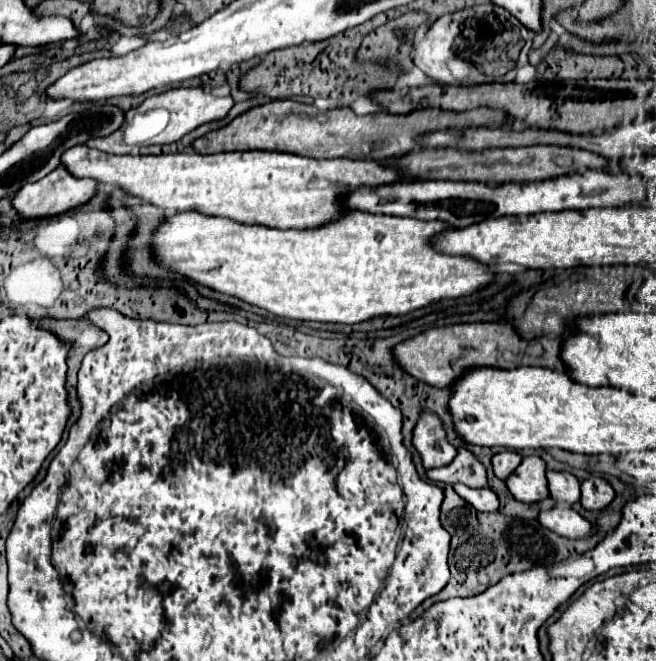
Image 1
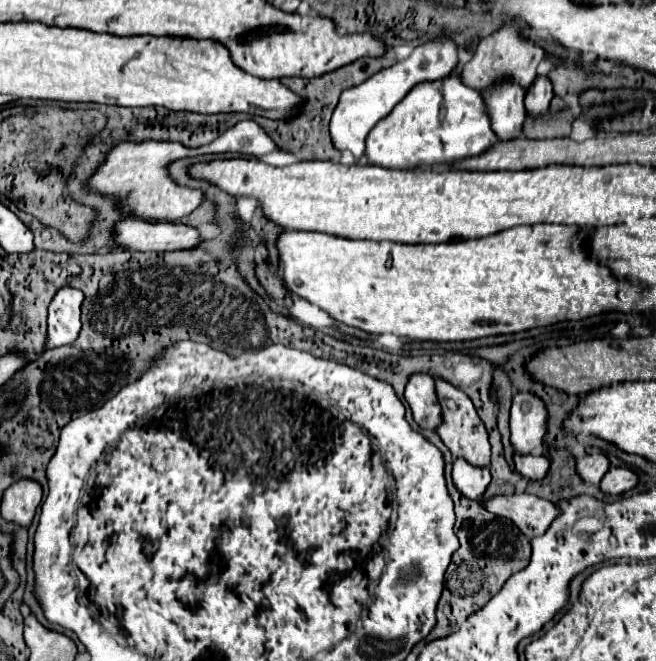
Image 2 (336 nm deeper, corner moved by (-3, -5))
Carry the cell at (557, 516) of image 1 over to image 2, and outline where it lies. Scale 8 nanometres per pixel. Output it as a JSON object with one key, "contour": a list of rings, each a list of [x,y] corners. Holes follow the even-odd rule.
{"contour":[[[528,493],[494,495],[490,499],[478,497],[478,501],[496,517],[510,519],[526,537],[542,535],[548,529],[550,521],[554,521],[560,513],[554,503]]]}

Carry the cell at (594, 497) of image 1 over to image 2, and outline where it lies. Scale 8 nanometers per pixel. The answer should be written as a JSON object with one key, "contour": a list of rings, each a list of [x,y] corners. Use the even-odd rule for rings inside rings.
{"contour":[[[610,467],[608,473],[604,475],[604,479],[600,481],[602,491],[610,493],[610,495],[622,495],[626,491],[630,491],[632,487],[636,487],[638,483],[638,475],[628,469],[628,467]]]}

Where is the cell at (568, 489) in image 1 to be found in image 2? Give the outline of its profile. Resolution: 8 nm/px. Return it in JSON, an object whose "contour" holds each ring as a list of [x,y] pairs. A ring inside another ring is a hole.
{"contour":[[[600,453],[596,457],[590,455],[590,457],[578,461],[578,473],[588,483],[600,483],[600,479],[608,471],[608,467],[610,467],[610,459],[604,453]]]}

